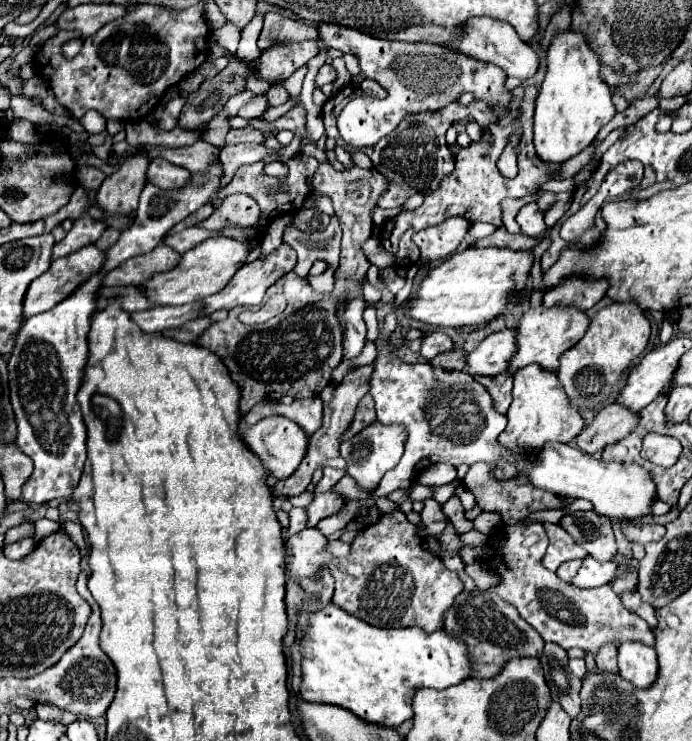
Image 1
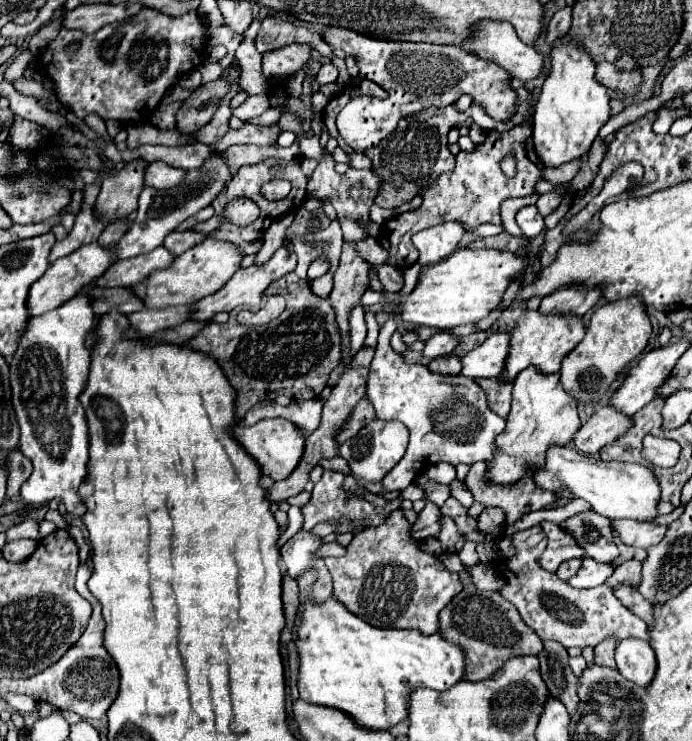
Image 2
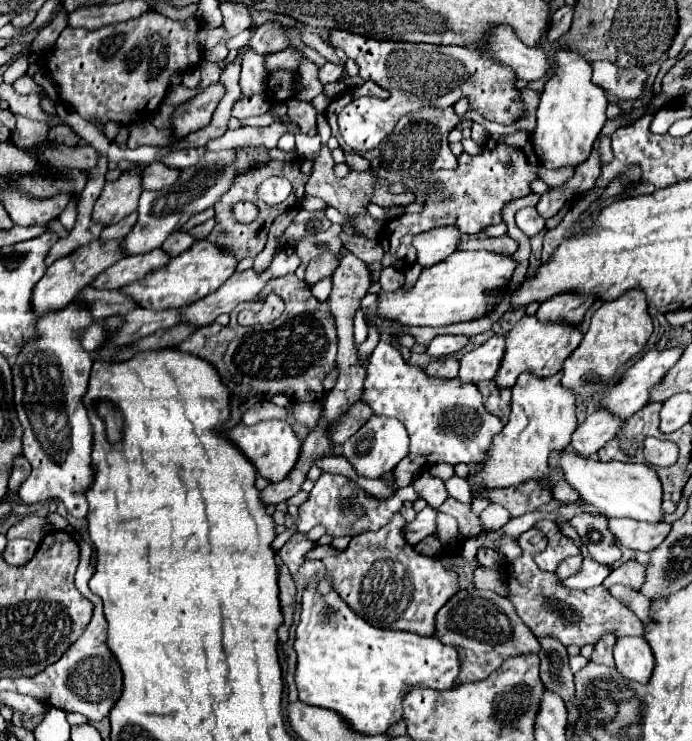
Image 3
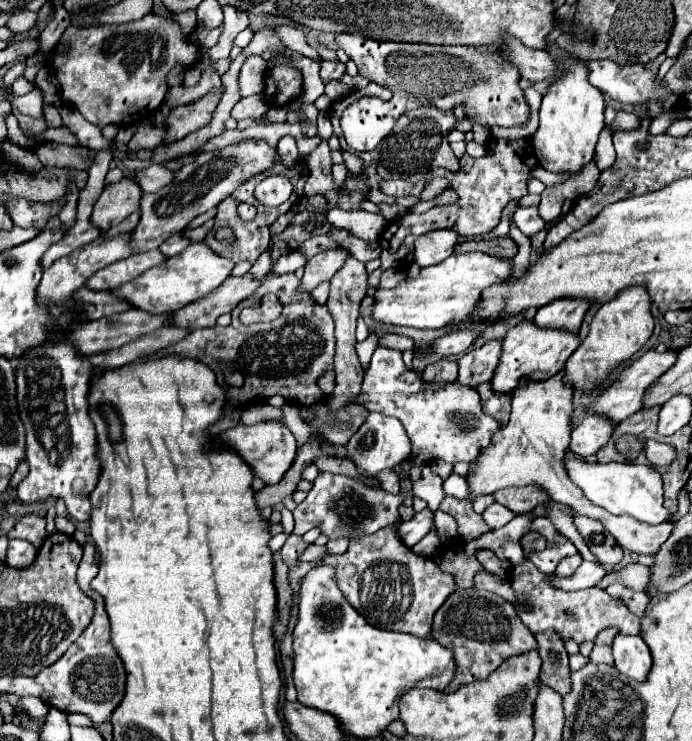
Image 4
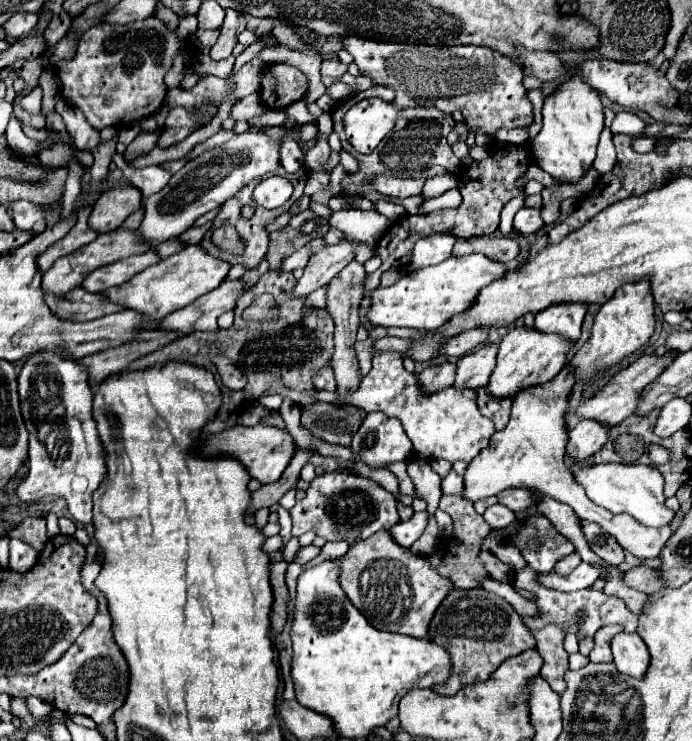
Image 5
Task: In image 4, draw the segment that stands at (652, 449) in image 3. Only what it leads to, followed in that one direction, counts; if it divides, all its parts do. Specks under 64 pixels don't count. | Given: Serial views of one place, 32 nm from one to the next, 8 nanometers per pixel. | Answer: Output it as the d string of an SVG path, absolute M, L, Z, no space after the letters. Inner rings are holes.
M650 438L646 440L644 454L652 466L668 466L670 462L674 462L676 451L671 445Z

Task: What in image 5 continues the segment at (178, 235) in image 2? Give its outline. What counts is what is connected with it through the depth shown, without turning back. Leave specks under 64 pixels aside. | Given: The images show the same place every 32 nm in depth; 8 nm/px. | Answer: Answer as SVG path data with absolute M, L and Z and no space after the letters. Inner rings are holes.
M172 238L172 240L166 240L166 242L162 242L156 250L158 250L158 254L162 256L162 258L168 258L168 256L172 256L172 254L176 254L176 252L180 252L184 248L184 244L178 240L178 238Z

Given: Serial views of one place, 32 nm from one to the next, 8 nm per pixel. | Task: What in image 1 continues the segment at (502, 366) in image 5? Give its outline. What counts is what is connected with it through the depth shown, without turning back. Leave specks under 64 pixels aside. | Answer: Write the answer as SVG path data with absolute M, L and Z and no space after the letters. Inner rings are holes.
M542 304L536 308L528 308L518 324L518 352L512 358L510 364L510 372L524 368L528 364L540 364L546 370L556 370L558 368L558 356L572 348L586 332L586 328L590 326L590 316L576 308L576 306L564 306L564 304L554 304L550 308L544 308Z

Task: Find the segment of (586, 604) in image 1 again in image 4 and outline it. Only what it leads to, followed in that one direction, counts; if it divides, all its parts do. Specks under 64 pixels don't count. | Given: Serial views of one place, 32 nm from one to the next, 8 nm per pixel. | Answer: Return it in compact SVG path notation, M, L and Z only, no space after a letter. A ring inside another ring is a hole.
M526 532L520 544L524 550L524 560L522 564L510 570L510 586L518 596L518 604L516 604L518 616L534 634L554 630L562 638L562 642L574 640L576 644L594 642L596 636L606 628L618 628L620 634L640 634L640 618L632 614L620 600L612 598L606 590L594 586L578 592L564 592L550 582L552 578L550 574L536 570L536 566L530 562L528 556L532 552L544 550L546 544L544 536L540 536L538 532Z

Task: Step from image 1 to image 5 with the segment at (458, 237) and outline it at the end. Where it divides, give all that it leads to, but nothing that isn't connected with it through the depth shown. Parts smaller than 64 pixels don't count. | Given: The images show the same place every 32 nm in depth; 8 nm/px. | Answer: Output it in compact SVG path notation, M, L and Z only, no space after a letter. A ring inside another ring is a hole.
M438 232L432 236L420 238L412 252L412 264L416 268L424 268L424 266L444 262L452 254L454 242L456 242L456 236L450 232Z

